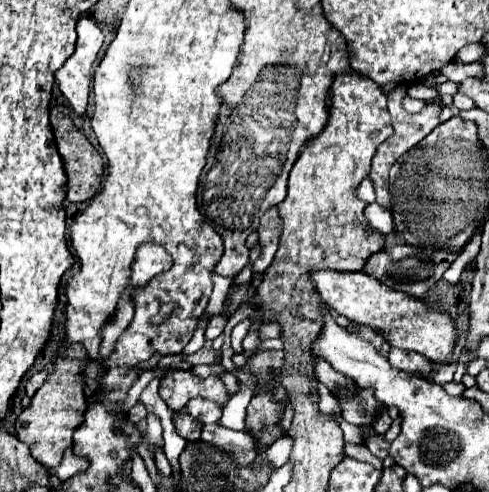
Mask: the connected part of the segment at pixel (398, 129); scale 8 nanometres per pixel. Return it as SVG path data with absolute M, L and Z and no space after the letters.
M397 85L397 87L387 95L387 99L389 99L389 113L391 113L391 119L393 119L393 135L377 147L377 153L375 153L375 157L373 157L371 175L369 175L369 179L373 179L373 183L375 183L377 203L381 203L381 205L385 205L385 207L391 203L391 199L389 199L389 169L395 165L395 161L397 161L403 153L407 153L411 147L415 147L425 135L429 135L429 131L435 129L435 125L439 125L439 111L441 111L441 107L439 107L437 103L427 103L427 105L423 107L423 111L419 111L417 115L411 115L411 113L407 113L407 111L401 107L401 101L403 101L405 93L407 93L405 85Z

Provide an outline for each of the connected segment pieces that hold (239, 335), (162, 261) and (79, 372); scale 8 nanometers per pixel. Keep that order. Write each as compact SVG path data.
M247 321L241 322L236 325L231 333L231 346L235 354L242 354L244 349L242 347L242 341L248 334L250 329L250 323Z
M141 243L135 253L135 263L131 265L131 287L127 291L135 291L135 287L145 287L155 275L171 269L171 255L157 243Z
M63 345L55 357L53 375L47 377L47 381L31 399L31 405L17 419L17 439L27 441L31 455L47 467L57 467L61 463L65 449L73 443L71 435L83 421L83 411L87 411L83 379L83 367L87 361L87 351L83 351L83 347Z

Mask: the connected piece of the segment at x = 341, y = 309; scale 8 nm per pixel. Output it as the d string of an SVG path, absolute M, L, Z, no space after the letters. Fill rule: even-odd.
M315 271L311 273L311 279L315 281L317 291L331 309L359 325L369 325L379 333L383 331L391 347L423 353L431 363L451 363L453 347L457 345L457 325L453 323L449 313L435 311L423 299L395 291L365 273Z

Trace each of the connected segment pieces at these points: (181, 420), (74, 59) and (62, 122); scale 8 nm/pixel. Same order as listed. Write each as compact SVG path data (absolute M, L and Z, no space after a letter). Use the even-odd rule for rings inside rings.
M175 415L175 429L181 437L185 437L187 441L197 441L201 437L201 423L197 419L193 419L191 415Z
M87 17L77 21L77 45L75 53L63 63L63 67L55 73L61 93L71 103L71 109L77 115L83 115L89 101L91 89L91 73L97 53L103 45L103 31L101 27Z
M55 105L51 109L51 129L53 129L57 151L63 159L65 173L67 173L67 201L83 203L99 191L101 173L103 173L103 159L99 157L97 149L87 141L87 137L83 133L79 133L79 129L73 125L71 111L65 105Z

